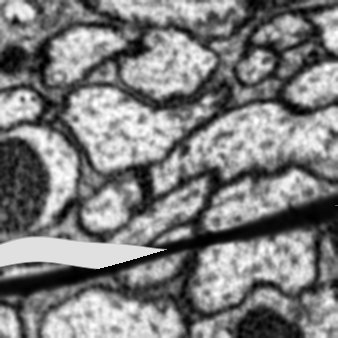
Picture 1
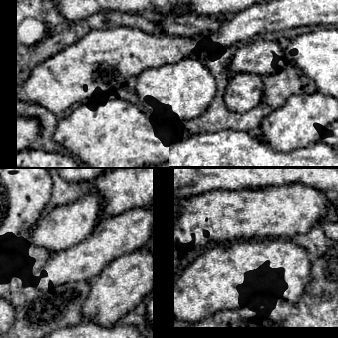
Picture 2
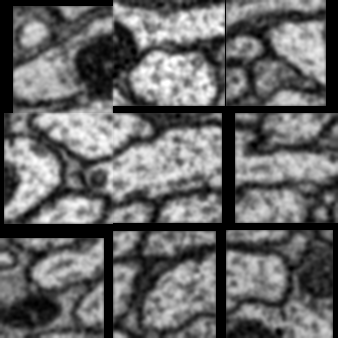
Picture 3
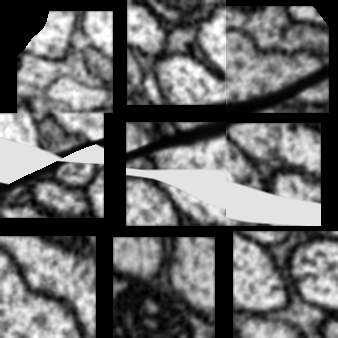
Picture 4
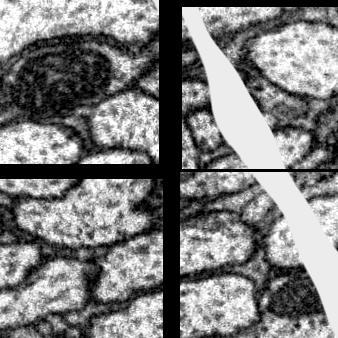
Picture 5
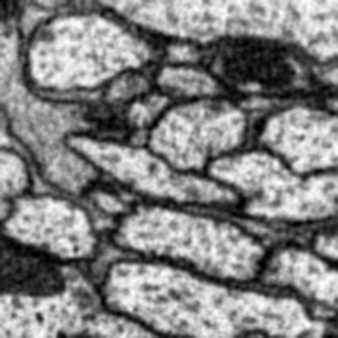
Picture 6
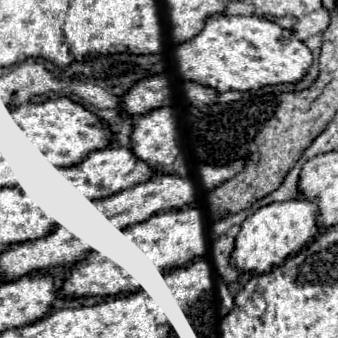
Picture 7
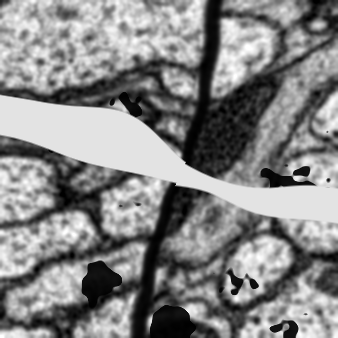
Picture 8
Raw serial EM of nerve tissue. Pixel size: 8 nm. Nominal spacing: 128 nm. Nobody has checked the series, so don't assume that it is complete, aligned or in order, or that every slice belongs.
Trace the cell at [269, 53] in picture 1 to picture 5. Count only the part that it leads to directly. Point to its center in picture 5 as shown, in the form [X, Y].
[206, 129]

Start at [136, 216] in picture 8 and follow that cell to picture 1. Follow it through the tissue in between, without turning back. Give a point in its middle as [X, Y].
[172, 65]

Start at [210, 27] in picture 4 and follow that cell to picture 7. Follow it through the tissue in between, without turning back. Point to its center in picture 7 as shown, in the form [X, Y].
[133, 336]

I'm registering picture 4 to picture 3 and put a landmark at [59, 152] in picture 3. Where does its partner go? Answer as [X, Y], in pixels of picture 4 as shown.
[267, 260]

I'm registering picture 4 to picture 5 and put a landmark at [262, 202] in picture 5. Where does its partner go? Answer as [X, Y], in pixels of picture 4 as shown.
[146, 86]

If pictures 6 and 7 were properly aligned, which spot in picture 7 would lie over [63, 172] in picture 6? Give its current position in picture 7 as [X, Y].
[282, 170]

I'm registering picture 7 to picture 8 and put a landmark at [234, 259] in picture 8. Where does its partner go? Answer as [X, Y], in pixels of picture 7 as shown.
[238, 232]

